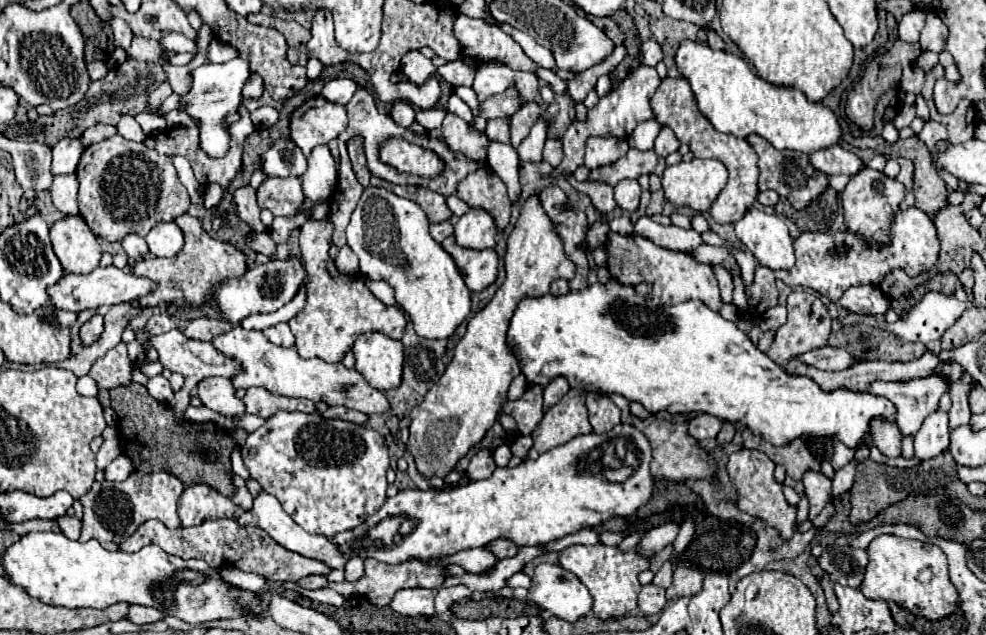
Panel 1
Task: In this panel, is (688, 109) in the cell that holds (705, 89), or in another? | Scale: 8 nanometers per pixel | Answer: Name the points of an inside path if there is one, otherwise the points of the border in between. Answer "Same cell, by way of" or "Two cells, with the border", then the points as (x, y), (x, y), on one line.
Two cells, with the border (681, 76), (684, 76), (688, 83), (690, 83), (700, 111), (718, 131), (729, 133), (742, 139), (746, 138)

